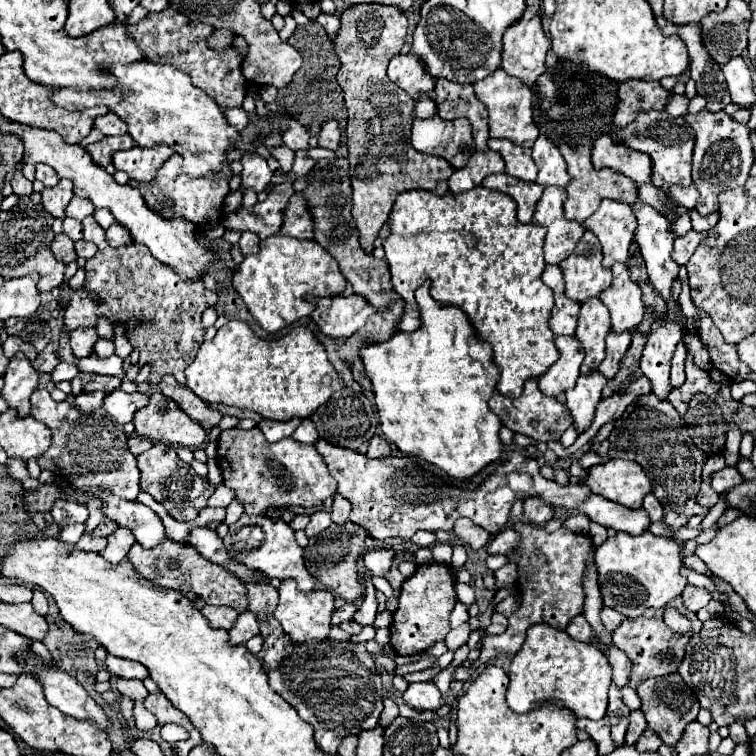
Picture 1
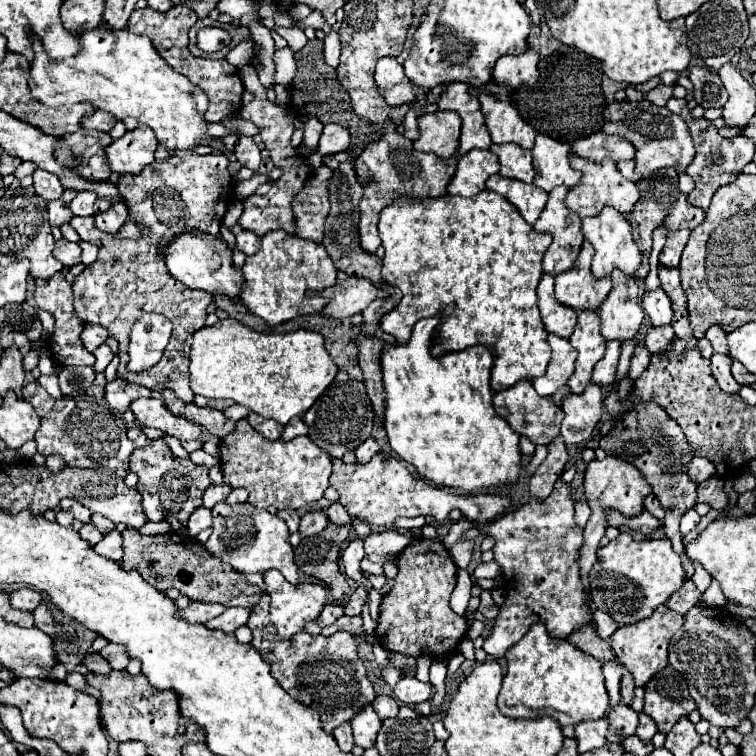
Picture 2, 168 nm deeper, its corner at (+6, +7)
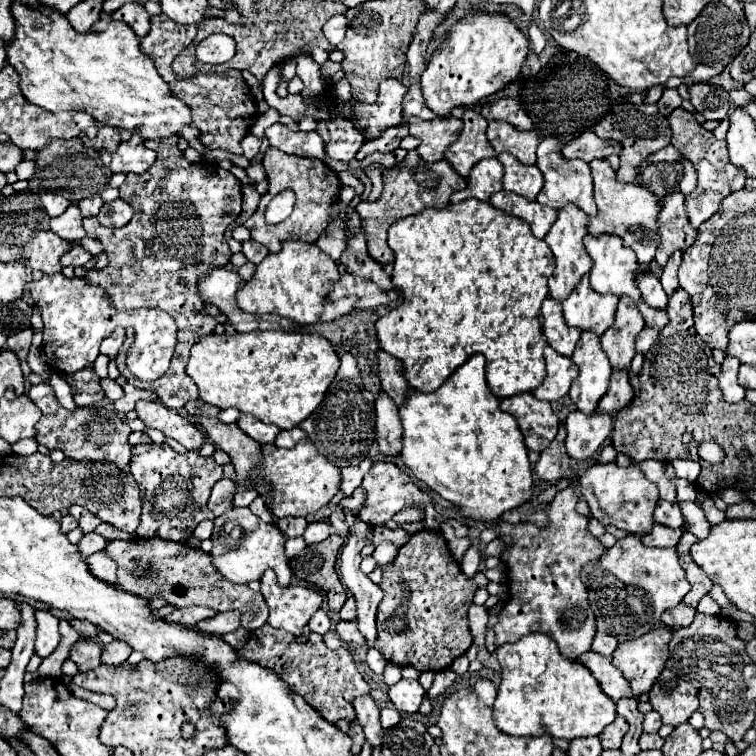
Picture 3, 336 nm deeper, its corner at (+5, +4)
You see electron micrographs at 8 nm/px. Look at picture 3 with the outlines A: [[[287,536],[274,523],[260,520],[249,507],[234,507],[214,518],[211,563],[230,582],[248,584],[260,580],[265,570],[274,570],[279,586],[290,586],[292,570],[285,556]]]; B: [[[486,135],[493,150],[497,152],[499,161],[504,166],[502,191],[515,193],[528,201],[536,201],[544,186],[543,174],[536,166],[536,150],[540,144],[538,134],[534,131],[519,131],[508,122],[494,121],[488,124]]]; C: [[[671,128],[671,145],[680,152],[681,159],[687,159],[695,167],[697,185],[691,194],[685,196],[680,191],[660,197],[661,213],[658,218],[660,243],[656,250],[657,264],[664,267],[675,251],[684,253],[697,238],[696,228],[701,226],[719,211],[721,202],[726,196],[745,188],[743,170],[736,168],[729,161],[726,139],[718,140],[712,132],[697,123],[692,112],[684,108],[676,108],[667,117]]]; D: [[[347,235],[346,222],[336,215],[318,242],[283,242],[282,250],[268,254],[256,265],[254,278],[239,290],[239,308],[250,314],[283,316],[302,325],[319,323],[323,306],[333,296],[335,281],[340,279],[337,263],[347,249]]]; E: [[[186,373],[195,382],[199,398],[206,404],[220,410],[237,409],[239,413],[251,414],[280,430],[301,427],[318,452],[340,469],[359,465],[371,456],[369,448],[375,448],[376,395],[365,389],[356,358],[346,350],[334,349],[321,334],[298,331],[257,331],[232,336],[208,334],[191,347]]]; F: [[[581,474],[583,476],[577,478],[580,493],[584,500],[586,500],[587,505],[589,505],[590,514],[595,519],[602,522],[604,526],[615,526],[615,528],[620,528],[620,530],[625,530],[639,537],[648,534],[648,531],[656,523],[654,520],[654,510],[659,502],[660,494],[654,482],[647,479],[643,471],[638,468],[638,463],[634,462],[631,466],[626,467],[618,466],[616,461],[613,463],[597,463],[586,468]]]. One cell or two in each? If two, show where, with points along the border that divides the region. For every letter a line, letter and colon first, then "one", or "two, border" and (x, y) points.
A: one
B: two, border (497, 154), (507, 152), (522, 163), (535, 165)
C: two, border (685, 196), (684, 206), (686, 214), (689, 223), (695, 229)
D: two, border (316, 242), (325, 253), (336, 263)
E: two, border (336, 349), (335, 352), (339, 359), (339, 365), (334, 378), (316, 408), (297, 425)
F: one

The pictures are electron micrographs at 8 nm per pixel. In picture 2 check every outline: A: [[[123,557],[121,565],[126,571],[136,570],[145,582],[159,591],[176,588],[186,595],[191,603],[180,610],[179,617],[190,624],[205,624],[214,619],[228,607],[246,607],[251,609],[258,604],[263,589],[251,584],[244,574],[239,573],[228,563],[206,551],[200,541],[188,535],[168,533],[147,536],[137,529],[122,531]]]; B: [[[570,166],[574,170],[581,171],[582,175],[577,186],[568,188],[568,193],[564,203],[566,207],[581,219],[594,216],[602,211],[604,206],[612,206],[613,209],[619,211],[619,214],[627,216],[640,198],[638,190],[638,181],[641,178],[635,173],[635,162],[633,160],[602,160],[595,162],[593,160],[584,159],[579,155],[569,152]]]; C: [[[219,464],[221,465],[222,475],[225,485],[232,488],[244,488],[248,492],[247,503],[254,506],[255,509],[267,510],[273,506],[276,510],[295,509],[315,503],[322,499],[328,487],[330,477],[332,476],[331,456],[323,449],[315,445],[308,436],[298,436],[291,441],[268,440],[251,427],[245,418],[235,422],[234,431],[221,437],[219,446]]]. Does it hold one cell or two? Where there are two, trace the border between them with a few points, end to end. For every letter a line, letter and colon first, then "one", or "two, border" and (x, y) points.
A: two, border (191, 601), (220, 602), (226, 608)
B: two, border (616, 162), (615, 165), (619, 172), (636, 184)
C: one

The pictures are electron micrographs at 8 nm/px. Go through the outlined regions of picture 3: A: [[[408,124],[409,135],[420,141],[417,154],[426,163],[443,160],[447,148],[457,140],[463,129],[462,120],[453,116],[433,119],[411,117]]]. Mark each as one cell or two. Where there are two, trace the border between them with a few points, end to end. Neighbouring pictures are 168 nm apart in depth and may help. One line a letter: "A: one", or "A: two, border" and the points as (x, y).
A: one

